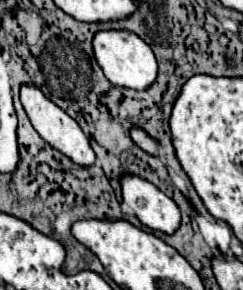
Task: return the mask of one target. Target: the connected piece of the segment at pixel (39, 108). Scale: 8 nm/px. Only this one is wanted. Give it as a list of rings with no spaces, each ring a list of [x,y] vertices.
[[[21,84],[21,104],[23,104],[33,128],[47,144],[51,144],[55,150],[59,150],[61,154],[65,154],[79,166],[91,166],[95,162],[95,152],[89,144],[89,138],[79,128],[79,124],[67,112],[63,112],[55,102],[51,102],[37,86]]]

